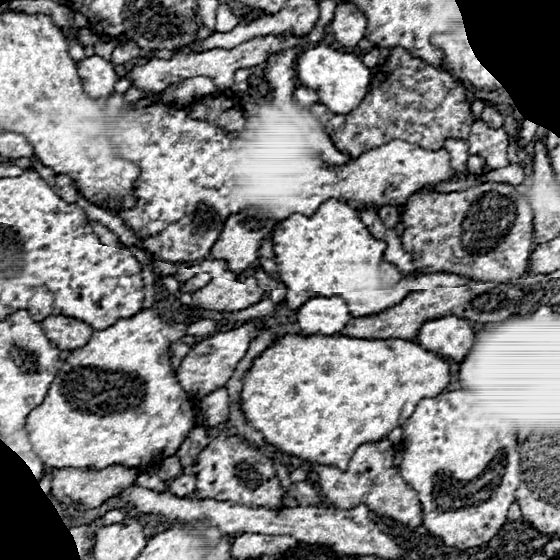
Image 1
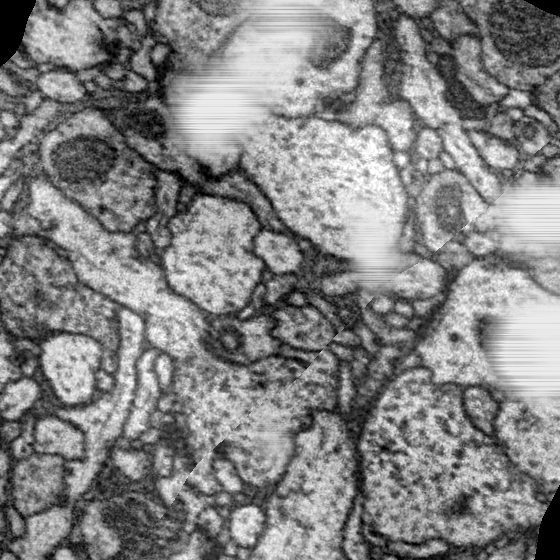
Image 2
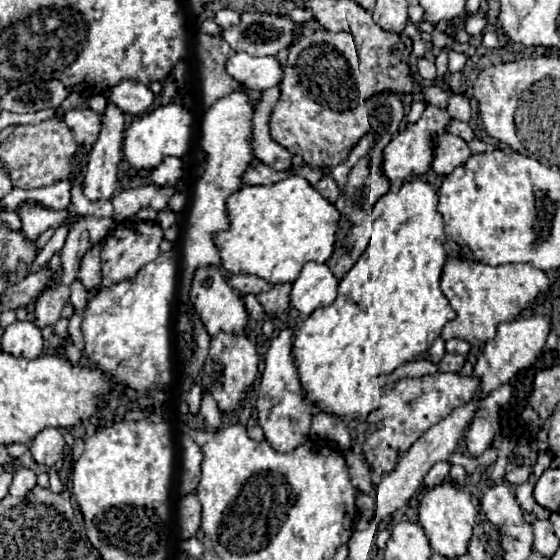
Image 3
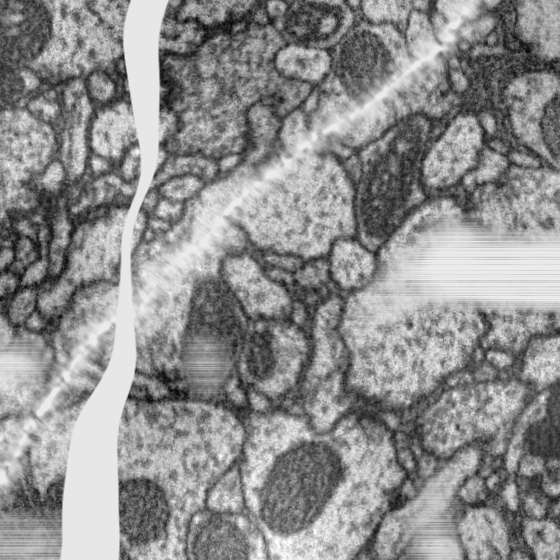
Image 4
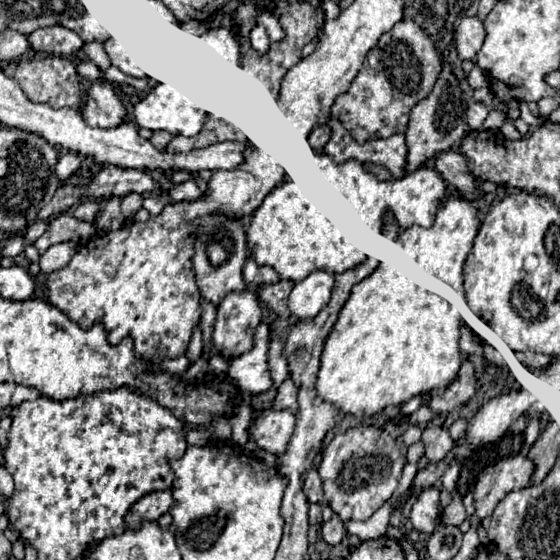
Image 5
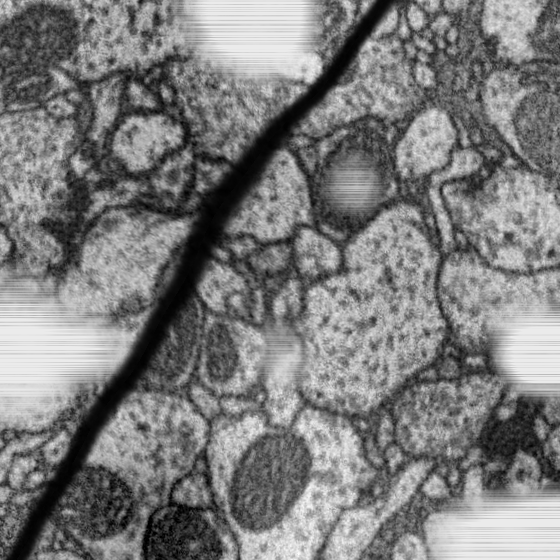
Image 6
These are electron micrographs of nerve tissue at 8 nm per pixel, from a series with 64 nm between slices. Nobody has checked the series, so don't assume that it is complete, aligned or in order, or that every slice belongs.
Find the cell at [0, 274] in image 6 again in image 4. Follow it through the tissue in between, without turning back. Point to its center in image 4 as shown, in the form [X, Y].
[3, 260]

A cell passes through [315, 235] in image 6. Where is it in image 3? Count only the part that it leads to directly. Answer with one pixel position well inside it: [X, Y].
[315, 287]

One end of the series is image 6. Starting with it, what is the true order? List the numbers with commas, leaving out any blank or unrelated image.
6, 4, 3, 1, 2, 5

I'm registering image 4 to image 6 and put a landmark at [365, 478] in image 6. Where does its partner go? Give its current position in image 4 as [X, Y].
[401, 483]

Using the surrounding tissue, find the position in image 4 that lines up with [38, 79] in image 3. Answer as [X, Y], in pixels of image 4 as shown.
[5, 68]

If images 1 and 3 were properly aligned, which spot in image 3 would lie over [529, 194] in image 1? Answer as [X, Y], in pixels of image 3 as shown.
[322, 26]

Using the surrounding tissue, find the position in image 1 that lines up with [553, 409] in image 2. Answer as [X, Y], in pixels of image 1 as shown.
[18, 389]

